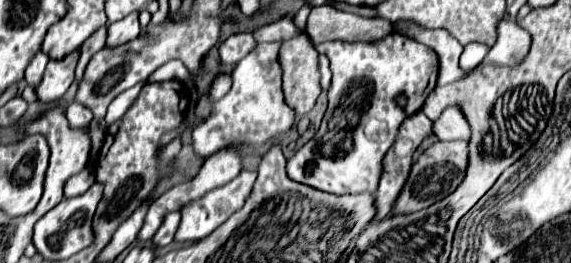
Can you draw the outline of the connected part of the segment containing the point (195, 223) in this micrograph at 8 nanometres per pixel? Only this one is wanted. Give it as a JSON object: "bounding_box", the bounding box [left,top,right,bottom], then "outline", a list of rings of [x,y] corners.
{"bounding_box":[176,171,256,243],"outline":[[[242,171],[236,179],[232,179],[230,183],[206,193],[204,197],[188,203],[186,207],[182,207],[182,221],[180,221],[180,227],[176,231],[176,241],[180,243],[186,243],[186,241],[198,241],[198,239],[204,239],[206,235],[210,235],[218,225],[222,225],[232,213],[236,213],[240,207],[243,207],[245,201],[250,195],[250,189],[256,181],[256,173],[252,171]]]}

